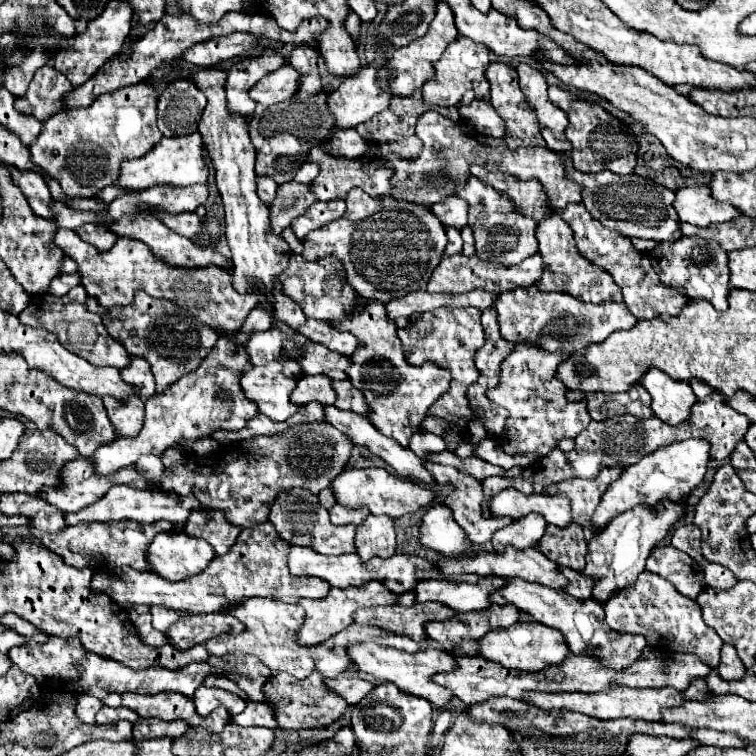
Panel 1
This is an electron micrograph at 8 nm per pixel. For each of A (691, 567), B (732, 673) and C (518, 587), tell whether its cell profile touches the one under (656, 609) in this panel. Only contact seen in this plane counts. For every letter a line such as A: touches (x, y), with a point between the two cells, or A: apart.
A: touches (671, 584)
B: touches (719, 655)
C: touches (617, 631)

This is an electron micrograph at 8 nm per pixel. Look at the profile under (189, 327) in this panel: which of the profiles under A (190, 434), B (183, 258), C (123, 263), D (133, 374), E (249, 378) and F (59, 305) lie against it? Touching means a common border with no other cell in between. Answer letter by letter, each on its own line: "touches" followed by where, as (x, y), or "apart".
A: touches (193, 371)
B: apart
C: touches (185, 311)
D: touches (149, 366)
E: apart
F: touches (113, 337)

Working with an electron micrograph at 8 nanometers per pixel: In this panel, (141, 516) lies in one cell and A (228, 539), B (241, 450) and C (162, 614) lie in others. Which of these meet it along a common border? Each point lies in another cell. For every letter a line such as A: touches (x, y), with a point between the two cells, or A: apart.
A: touches (189, 515)
B: touches (194, 497)
C: apart

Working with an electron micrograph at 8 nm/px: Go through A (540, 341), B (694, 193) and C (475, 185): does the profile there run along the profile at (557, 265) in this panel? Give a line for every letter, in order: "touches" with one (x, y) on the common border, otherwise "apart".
A: touches (577, 297)
B: apart
C: touches (536, 238)

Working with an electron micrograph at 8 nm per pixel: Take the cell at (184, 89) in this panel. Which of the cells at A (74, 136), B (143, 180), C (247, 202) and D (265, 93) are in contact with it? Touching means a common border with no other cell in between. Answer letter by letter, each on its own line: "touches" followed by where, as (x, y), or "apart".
A: touches (156, 117)
B: touches (180, 135)
C: touches (199, 90)
D: apart

